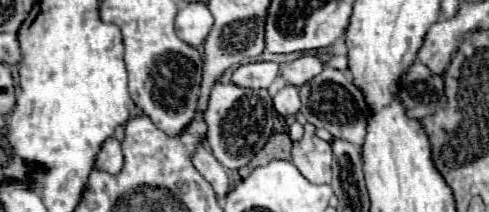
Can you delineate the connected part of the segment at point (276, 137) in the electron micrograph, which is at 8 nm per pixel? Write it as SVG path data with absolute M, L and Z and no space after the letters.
M274 133L268 143L264 145L264 149L250 161L250 167L258 167L258 165L266 165L274 159L290 159L290 137L288 133Z

